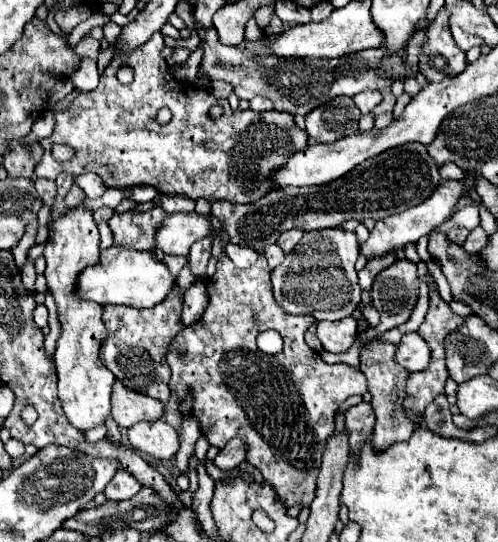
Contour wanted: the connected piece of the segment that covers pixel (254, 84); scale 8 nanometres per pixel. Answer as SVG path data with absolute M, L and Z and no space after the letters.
M198 30L204 58L200 64L202 76L208 80L226 80L234 86L238 98L252 100L254 96L266 96L274 102L278 112L288 112L292 116L306 116L322 102L336 96L356 96L364 90L390 88L388 82L376 78L376 62L384 56L384 48L362 50L360 54L348 54L342 58L272 58L272 56L248 56L246 50L236 46L224 46L218 42L216 30Z

